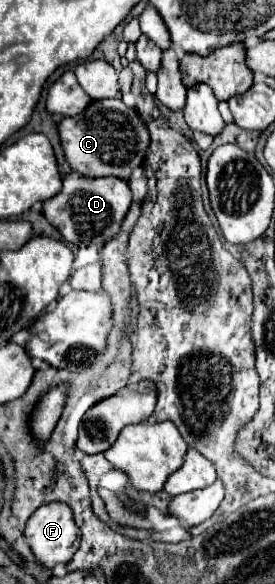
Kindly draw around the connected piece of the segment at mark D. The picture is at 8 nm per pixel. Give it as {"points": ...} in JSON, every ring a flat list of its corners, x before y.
{"points":[[71,172,63,178,63,190,51,200,43,202,45,218,61,232,61,236,75,246,103,246,115,238,121,230,123,218,131,208,133,192,127,182,105,176,105,178,87,178]]}

